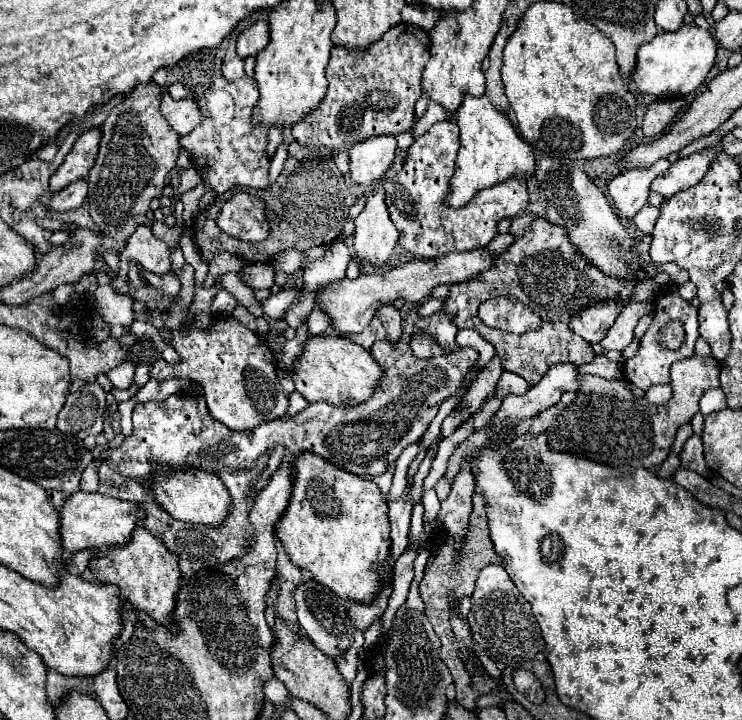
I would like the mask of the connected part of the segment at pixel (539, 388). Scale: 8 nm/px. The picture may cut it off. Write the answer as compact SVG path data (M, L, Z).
M556 364L550 368L542 380L532 386L526 394L508 394L502 400L500 410L496 412L490 426L490 440L498 440L498 432L502 428L514 428L520 420L532 418L538 412L550 408L560 400L560 396L568 390L578 388L578 372L572 364Z

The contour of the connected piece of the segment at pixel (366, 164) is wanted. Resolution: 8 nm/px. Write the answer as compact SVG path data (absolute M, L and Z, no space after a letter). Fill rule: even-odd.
M374 136L366 142L354 144L350 150L350 176L352 182L370 186L372 180L384 176L396 154L394 136Z

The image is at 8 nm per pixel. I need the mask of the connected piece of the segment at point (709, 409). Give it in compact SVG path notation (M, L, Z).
M712 388L712 390L704 392L704 396L700 400L700 412L704 416L720 412L724 408L726 408L726 396L724 396L724 392L720 388Z

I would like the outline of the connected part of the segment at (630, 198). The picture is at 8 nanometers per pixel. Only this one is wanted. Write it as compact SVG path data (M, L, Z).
M650 170L624 172L610 180L608 196L622 218L626 220L634 218L636 212L646 204L652 180L654 180L654 174Z

